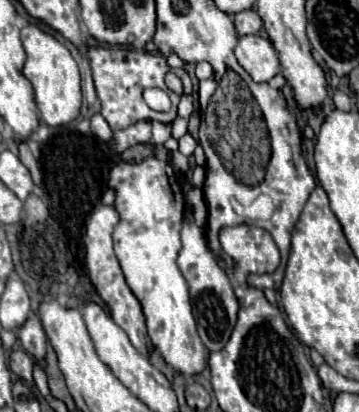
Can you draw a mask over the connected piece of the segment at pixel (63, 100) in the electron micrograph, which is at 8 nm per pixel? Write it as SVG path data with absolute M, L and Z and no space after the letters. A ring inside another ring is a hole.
M26 25L22 31L22 45L26 51L26 63L24 63L24 77L32 83L36 105L40 111L40 117L50 127L67 127L72 123L82 107L82 91L78 65L72 59L70 51L52 35L44 33L36 25Z

